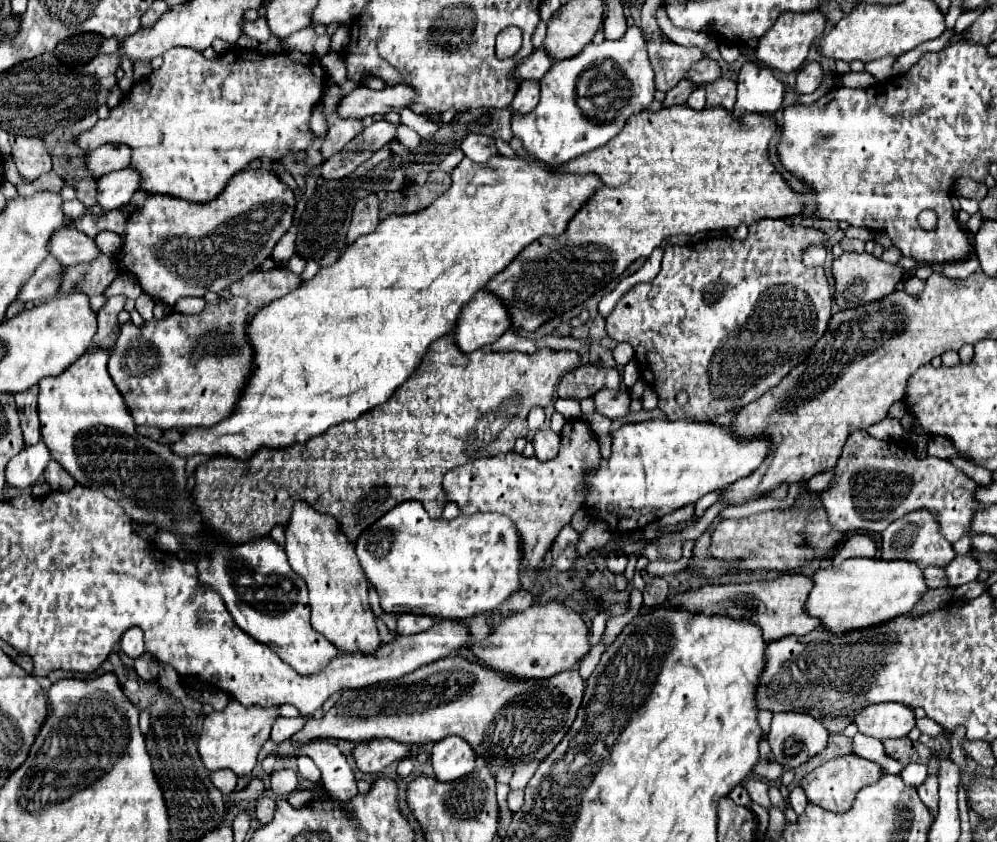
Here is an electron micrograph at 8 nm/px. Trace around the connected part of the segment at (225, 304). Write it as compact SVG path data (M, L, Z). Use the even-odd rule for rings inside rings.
M275 266L271 270L253 270L239 282L235 282L235 286L231 286L229 290L231 298L223 298L221 304L217 306L207 304L205 310L197 316L173 312L161 320L145 322L141 328L137 328L133 322L127 322L121 328L121 336L111 352L107 366L113 382L117 384L119 392L127 402L127 408L135 418L135 424L147 424L169 430L213 426L215 422L229 418L235 412L235 406L241 400L241 394L253 374L255 352L247 336L249 320L257 314L257 310L297 290L301 284L303 284L301 276L293 274L283 266Z

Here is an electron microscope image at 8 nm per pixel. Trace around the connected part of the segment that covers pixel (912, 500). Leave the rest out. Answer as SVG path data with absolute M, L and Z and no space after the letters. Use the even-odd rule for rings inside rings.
M855 430L843 446L835 466L835 476L827 490L821 492L829 524L845 534L883 532L893 520L903 518L917 508L929 508L939 516L945 538L957 542L971 528L973 516L981 502L977 500L979 484L949 460L925 456L917 458L905 440L885 442L871 438L867 430Z

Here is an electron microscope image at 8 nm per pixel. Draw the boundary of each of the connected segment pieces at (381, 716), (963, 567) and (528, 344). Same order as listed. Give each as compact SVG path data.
M457 654L425 664L395 682L379 682L361 690L343 692L343 698L325 716L309 718L305 726L287 740L287 744L291 748L299 748L319 738L367 742L385 736L407 744L433 744L449 734L457 734L467 740L473 752L483 758L493 770L505 766L515 768L517 764L529 764L533 760L541 762L553 752L553 748L565 738L577 716L583 690L585 682L577 670L565 670L545 680L523 680Z
M971 550L969 554L957 556L947 564L947 578L949 578L951 586L967 584L979 576L981 566L979 566L979 560L973 556L973 552L975 550Z
M507 331L499 340L491 345L493 351L518 351L528 354L533 354L537 347L535 343L528 339L521 337L518 332Z

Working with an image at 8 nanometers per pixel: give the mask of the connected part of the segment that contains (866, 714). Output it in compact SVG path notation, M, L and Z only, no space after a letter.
M885 702L863 708L855 716L855 724L861 734L873 736L877 740L903 738L915 728L915 714L905 704Z

